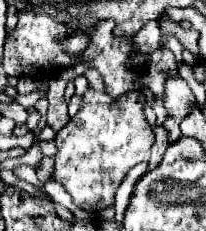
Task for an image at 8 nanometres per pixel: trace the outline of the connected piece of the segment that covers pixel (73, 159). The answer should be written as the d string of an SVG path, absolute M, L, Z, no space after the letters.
M127 92L125 96L117 98L117 100L85 100L85 104L81 104L79 112L69 120L69 124L65 128L61 128L55 136L55 144L57 144L57 156L55 156L55 180L61 182L65 186L65 190L71 194L73 204L79 206L81 210L95 210L95 208L105 208L109 204L113 204L113 196L115 190L119 188L121 180L125 178L125 174L139 162L149 160L149 150L153 144L153 130L145 120L143 114L143 92Z

